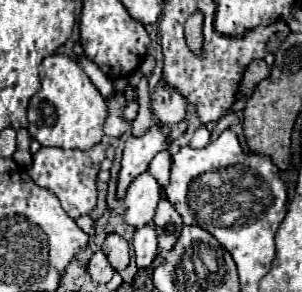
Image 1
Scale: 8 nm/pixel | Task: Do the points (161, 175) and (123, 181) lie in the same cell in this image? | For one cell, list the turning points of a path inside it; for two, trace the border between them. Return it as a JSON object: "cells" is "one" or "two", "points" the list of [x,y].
{"cells":"two","points":[[147,171],[147,167],[149,167],[152,158],[154,158],[154,156],[156,156],[158,152],[163,152],[164,150],[168,151]]}

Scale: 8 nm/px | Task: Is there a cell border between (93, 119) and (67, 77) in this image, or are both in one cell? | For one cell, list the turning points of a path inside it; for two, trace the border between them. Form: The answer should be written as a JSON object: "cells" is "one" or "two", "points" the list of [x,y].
{"cells":"one","points":[[77,98]]}

